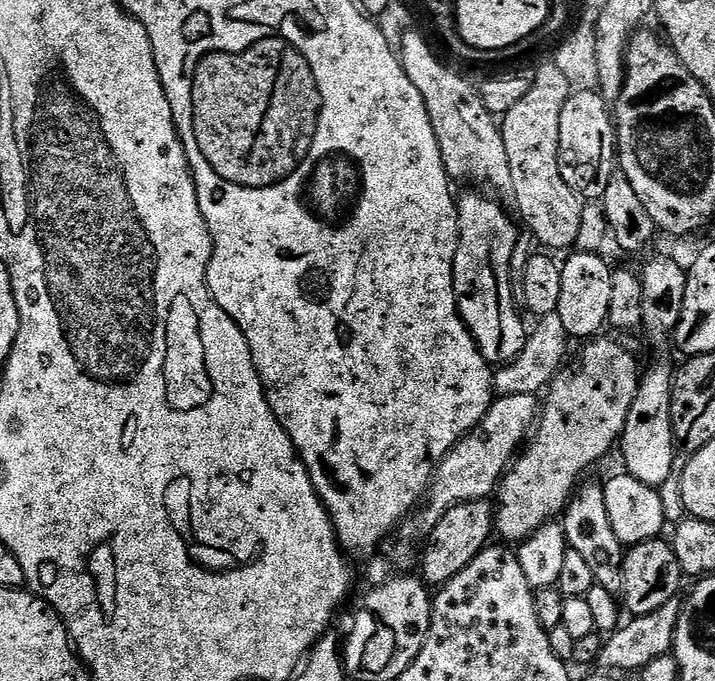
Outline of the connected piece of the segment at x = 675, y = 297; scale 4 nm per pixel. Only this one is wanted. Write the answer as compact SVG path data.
M660 256L645 266L640 276L642 292L642 332L652 343L652 365L643 369L636 385L636 396L628 411L618 441L618 453L624 459L623 471L646 486L659 489L672 476L672 452L676 439L672 433L672 381L674 379L673 336L682 318L682 302L686 298L688 273Z

